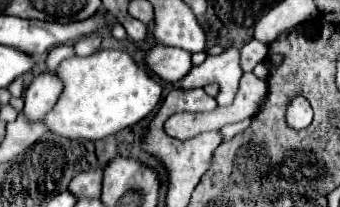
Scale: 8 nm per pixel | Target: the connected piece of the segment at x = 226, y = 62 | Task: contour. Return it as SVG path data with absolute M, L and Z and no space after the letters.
M234 47L226 49L218 57L206 57L202 65L192 67L192 71L180 79L180 87L188 91L216 81L220 85L220 91L214 99L218 101L218 105L230 105L234 101L242 77L242 69L238 61L240 61L240 53Z

